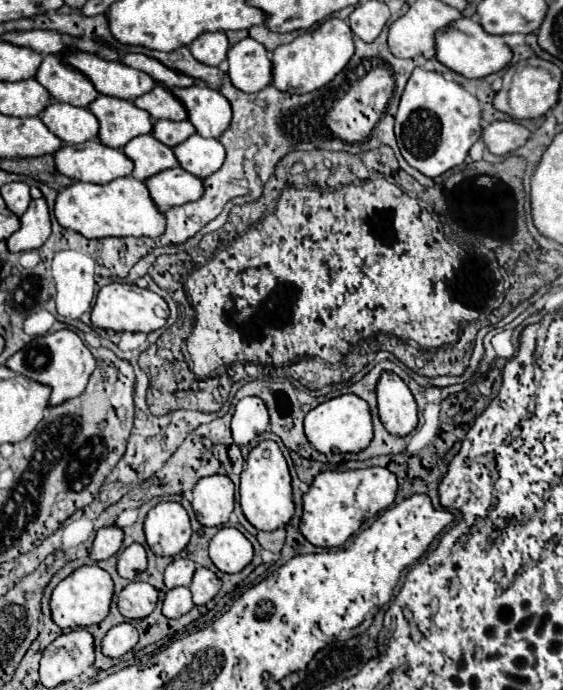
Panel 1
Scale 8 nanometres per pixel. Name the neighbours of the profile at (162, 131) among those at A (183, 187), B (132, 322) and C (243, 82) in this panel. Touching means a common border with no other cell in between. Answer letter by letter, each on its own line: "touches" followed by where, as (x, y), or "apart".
A: apart
B: apart
C: apart

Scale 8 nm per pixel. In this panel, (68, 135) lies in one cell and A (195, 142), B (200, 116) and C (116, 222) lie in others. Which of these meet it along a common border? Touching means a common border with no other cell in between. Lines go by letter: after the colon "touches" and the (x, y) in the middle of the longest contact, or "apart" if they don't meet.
A: apart
B: apart
C: apart

